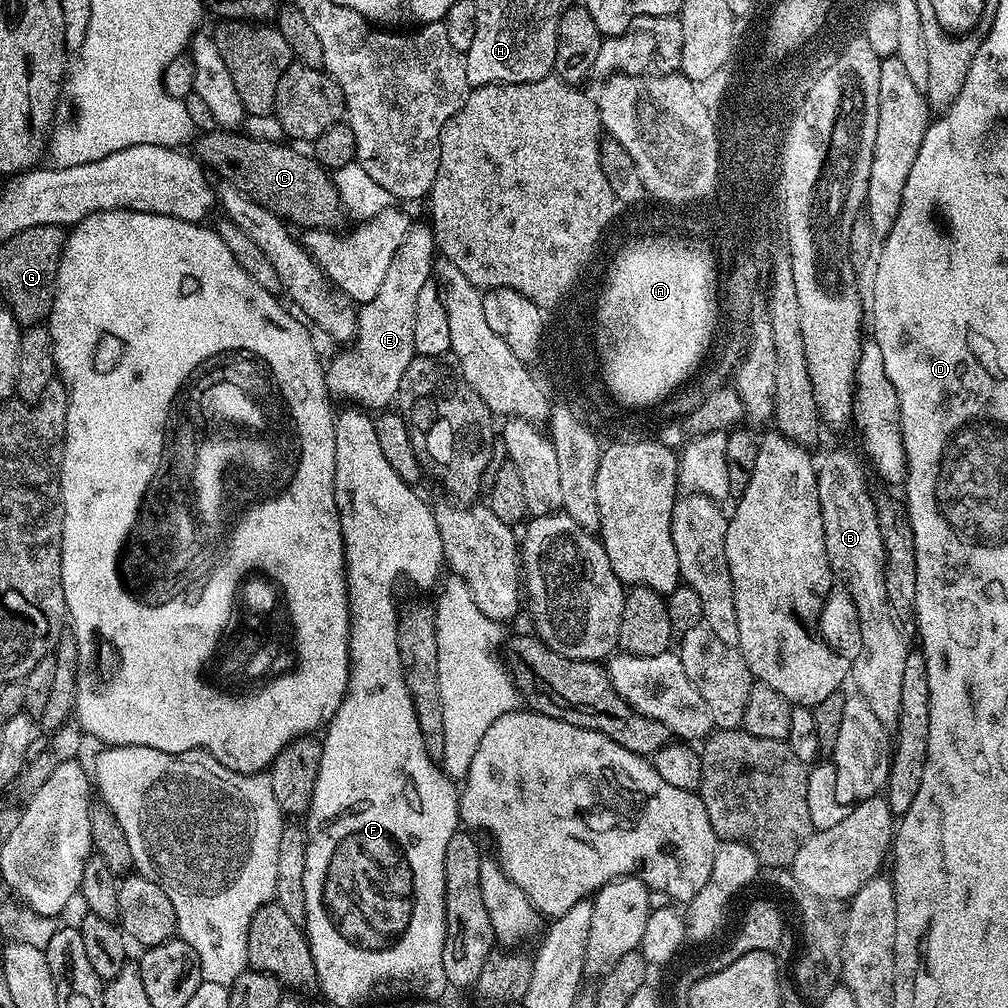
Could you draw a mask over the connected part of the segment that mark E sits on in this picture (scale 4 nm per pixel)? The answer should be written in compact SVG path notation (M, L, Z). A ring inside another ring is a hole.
M413 223L402 246L398 246L398 254L394 254L386 269L386 278L378 294L374 294L370 302L359 305L356 338L352 346L356 348L333 355L327 361L324 381L329 396L337 401L348 400L344 402L351 402L364 410L380 410L395 401L402 374L406 374L406 366L410 366L412 359L417 356L414 350L414 309L418 306L418 294L422 286L433 279L437 254L431 227L427 223Z

